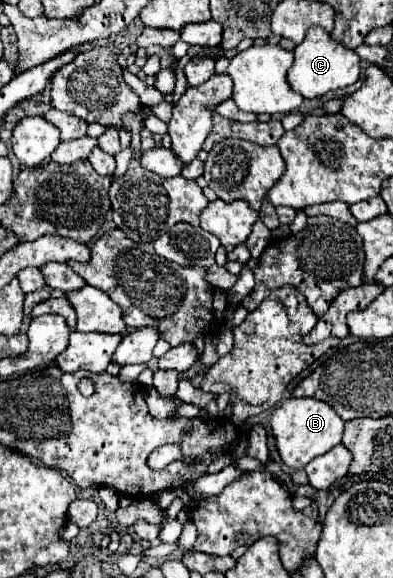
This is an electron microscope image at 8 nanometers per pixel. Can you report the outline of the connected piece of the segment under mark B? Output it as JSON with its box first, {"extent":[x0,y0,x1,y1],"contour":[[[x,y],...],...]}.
{"extent":[272,398,344,470],"contour":[[[288,398],[272,414],[272,434],[282,462],[292,470],[302,470],[312,458],[342,444],[344,420],[334,412],[332,406],[316,398]]]}

